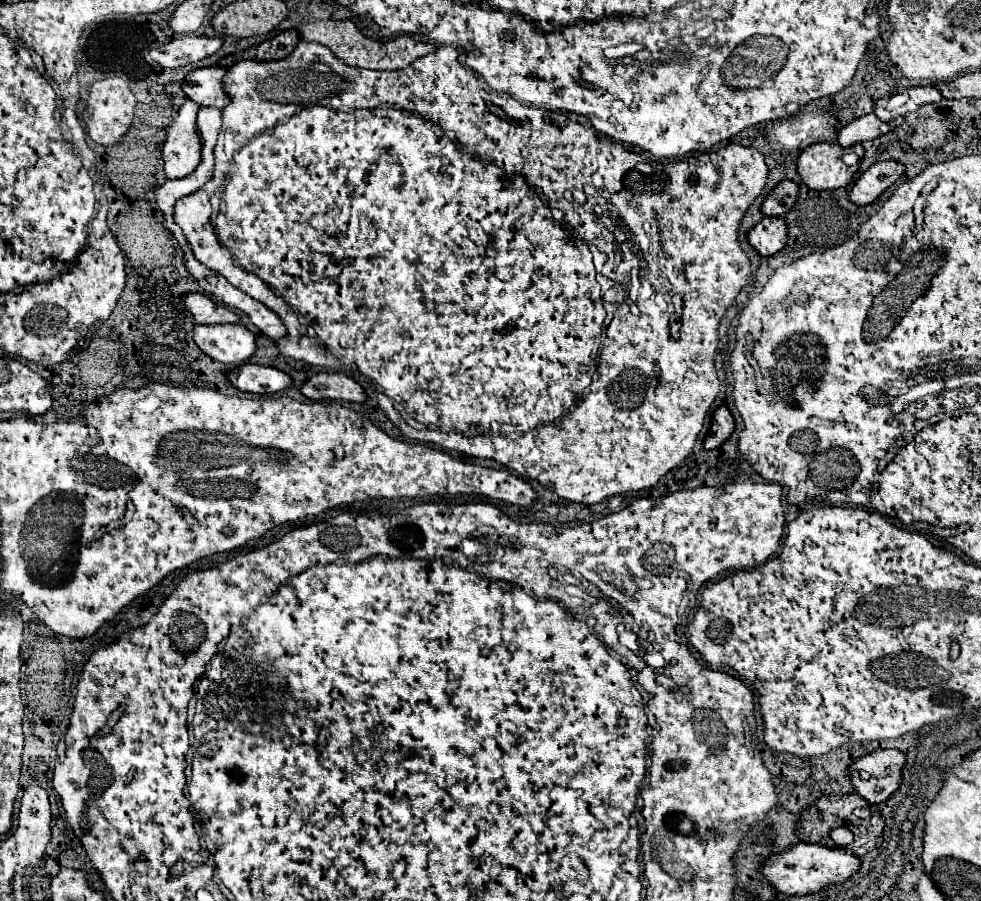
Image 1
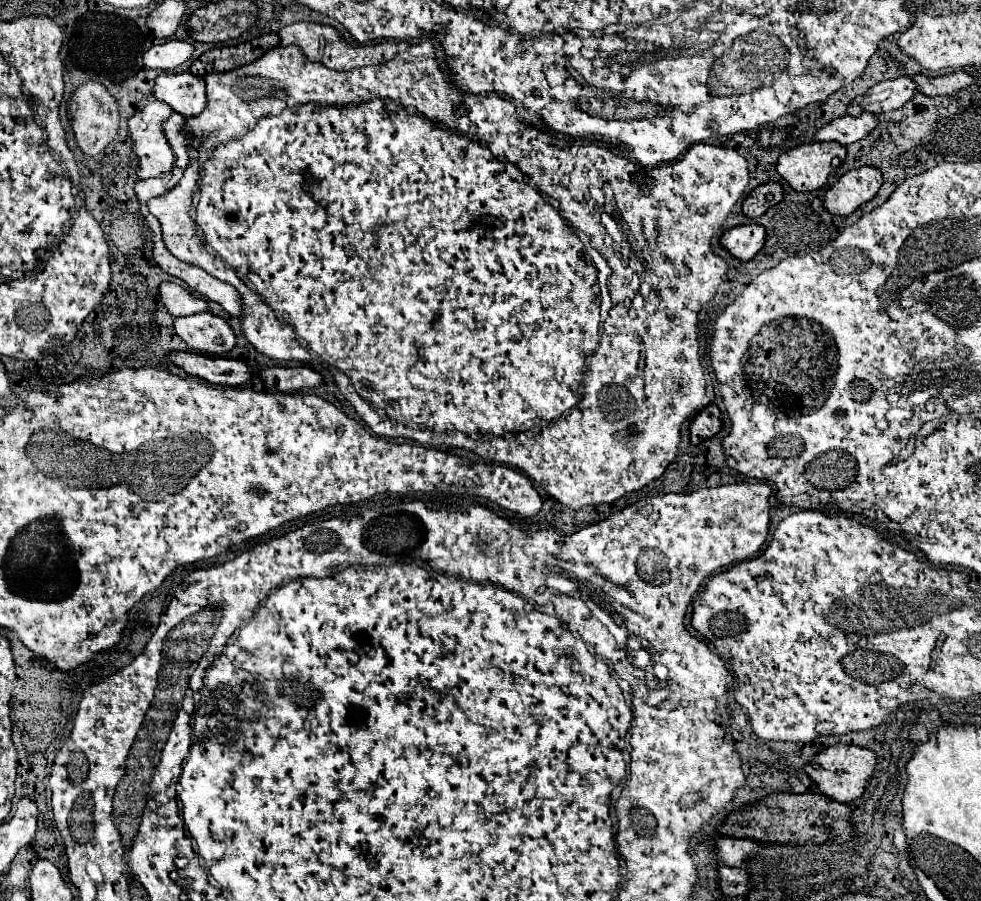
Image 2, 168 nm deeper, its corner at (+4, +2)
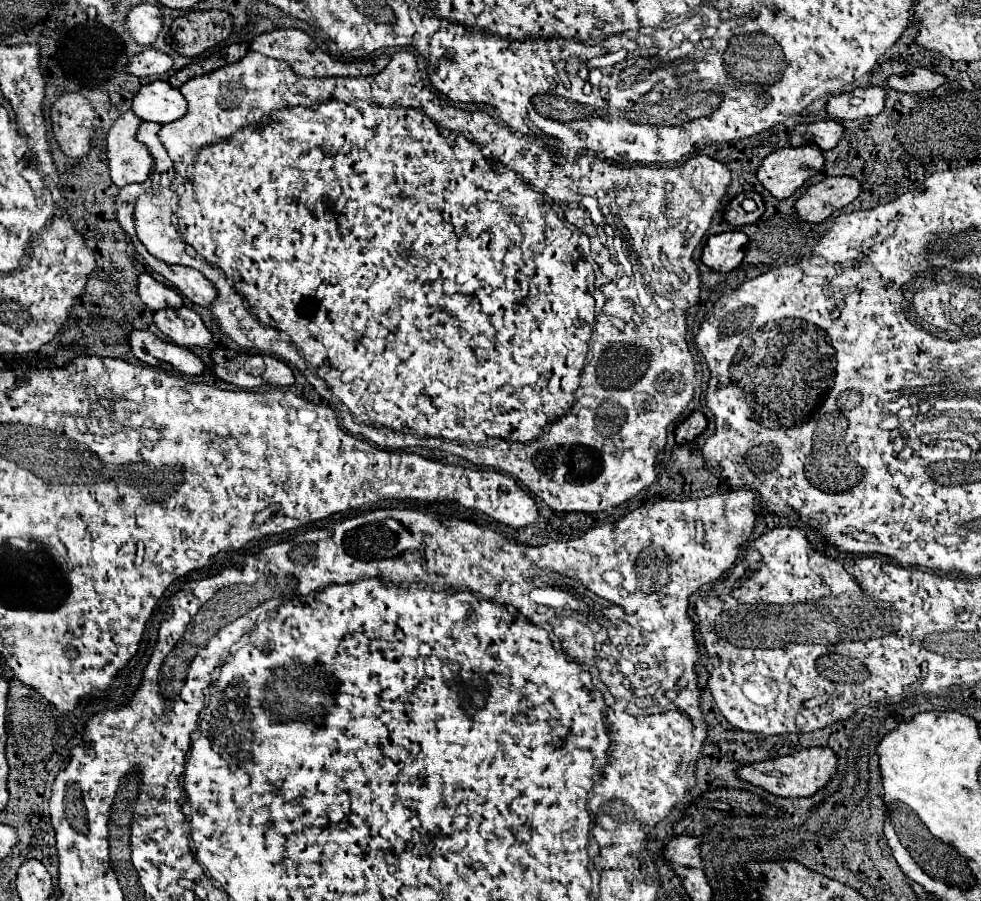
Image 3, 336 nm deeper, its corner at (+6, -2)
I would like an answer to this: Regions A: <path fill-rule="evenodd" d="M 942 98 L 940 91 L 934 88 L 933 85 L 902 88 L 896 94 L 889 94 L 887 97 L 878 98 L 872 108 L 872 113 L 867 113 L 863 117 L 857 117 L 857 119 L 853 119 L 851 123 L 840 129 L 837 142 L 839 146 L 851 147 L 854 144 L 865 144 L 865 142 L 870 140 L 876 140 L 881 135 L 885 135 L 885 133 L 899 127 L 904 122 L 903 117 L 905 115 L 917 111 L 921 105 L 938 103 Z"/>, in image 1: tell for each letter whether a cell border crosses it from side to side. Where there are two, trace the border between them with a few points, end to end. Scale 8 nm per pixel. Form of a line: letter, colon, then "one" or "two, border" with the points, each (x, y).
A: two, border (871, 113), (881, 120), (887, 121), (897, 116), (902, 118)

